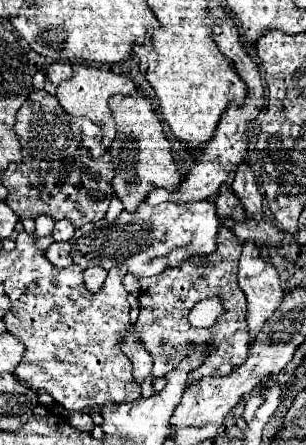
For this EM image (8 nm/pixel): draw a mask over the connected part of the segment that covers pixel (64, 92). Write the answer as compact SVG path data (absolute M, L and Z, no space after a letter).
M77 62L77 64L73 64L73 76L57 86L57 100L61 102L61 106L65 108L67 114L91 118L105 132L103 144L111 146L111 142L115 138L115 120L113 120L113 116L109 112L107 100L113 94L133 94L133 92L135 92L135 84L127 76L115 74L109 68L93 68L93 66Z

